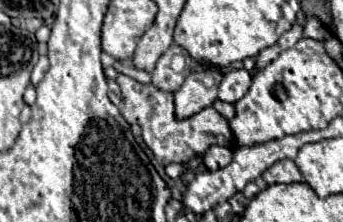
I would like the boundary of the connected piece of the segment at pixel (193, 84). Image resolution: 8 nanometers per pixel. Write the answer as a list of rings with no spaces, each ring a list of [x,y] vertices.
[[[190,73],[184,85],[174,93],[176,119],[188,119],[216,101],[218,85],[210,73]]]

